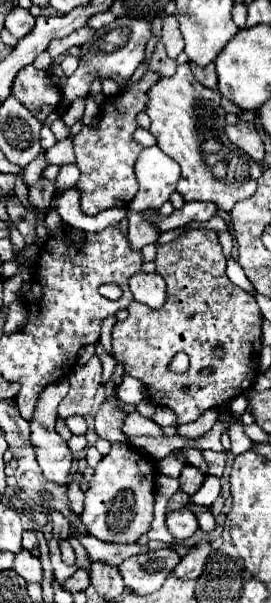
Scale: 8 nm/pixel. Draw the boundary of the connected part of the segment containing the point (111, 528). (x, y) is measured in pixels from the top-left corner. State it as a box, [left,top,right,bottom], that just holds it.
[80,444,156,544]

